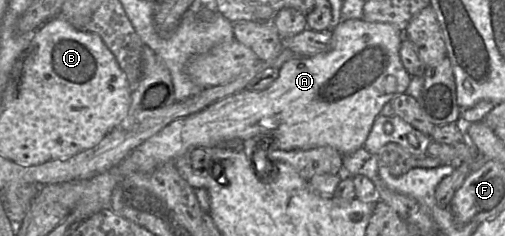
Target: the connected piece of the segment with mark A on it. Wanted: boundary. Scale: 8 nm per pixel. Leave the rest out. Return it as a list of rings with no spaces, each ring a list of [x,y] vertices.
[[[362,19],[341,21],[332,29],[331,44],[327,51],[313,56],[298,57],[284,63],[273,84],[263,91],[244,89],[218,100],[204,109],[178,118],[155,135],[133,149],[119,164],[90,179],[57,183],[65,187],[63,204],[72,211],[79,211],[86,217],[111,208],[112,193],[116,185],[133,172],[150,173],[167,162],[173,162],[190,149],[196,147],[217,147],[227,142],[245,141],[257,136],[257,141],[266,141],[272,150],[308,150],[330,146],[342,155],[362,147],[383,106],[395,96],[406,93],[411,75],[404,68],[399,50],[404,32],[389,23],[368,22]]]

